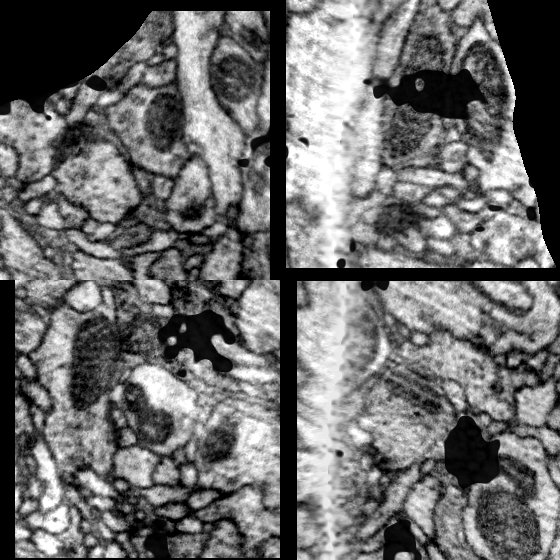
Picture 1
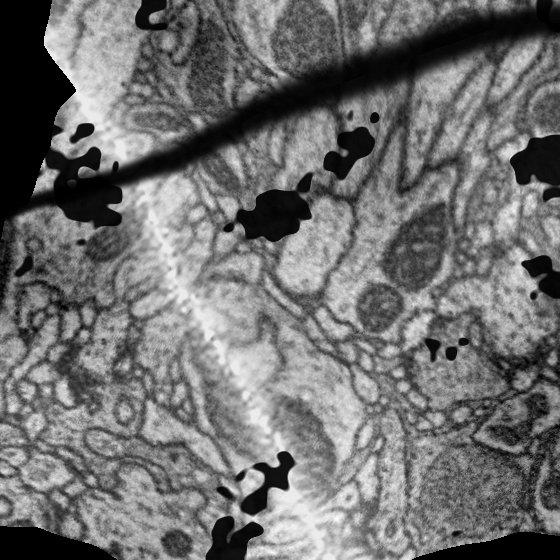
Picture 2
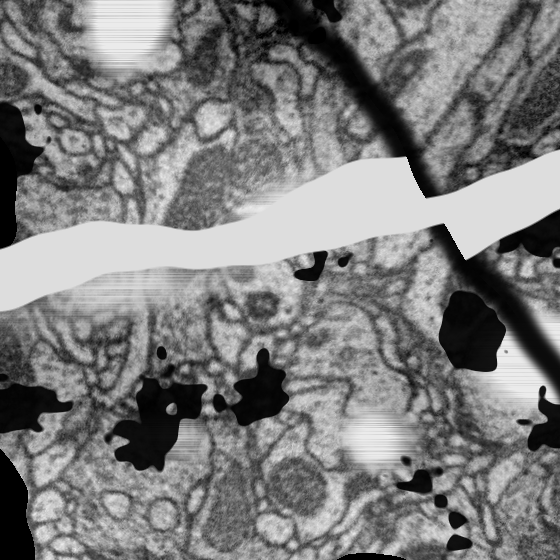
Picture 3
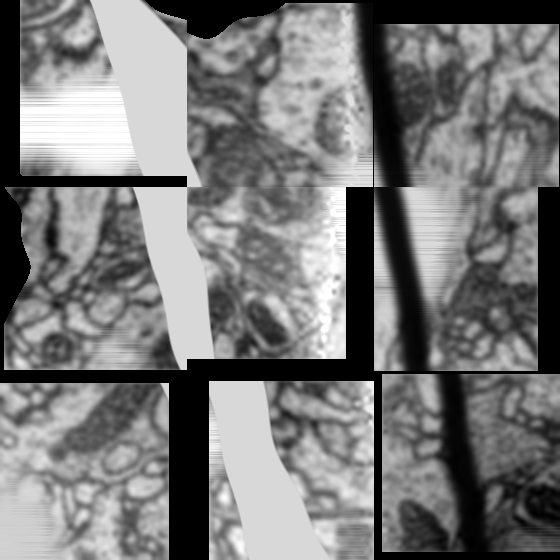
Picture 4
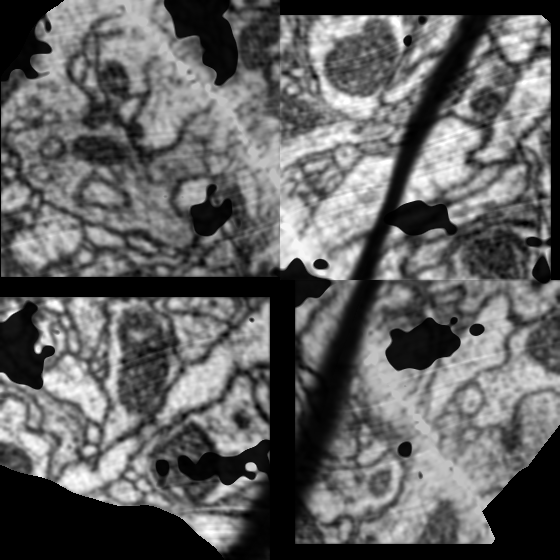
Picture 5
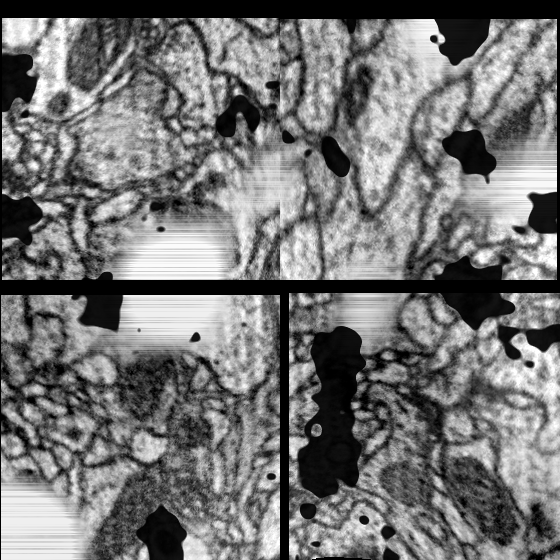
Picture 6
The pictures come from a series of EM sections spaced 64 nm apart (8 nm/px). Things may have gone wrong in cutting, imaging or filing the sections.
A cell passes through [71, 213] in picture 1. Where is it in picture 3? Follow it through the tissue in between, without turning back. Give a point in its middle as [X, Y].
[268, 18]

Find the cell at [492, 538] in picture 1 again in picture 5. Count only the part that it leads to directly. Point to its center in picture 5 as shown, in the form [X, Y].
[361, 492]

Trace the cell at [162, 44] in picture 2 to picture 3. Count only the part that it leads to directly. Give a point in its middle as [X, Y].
[168, 57]

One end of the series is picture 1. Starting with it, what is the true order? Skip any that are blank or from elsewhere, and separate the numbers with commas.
1, 3, 6, 4, 2, 5

